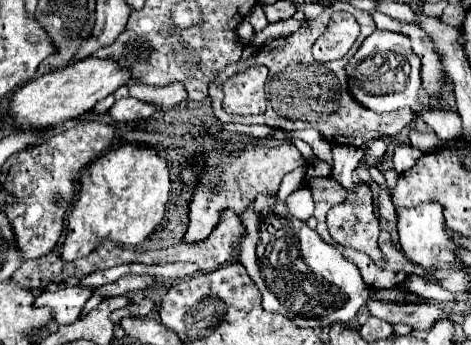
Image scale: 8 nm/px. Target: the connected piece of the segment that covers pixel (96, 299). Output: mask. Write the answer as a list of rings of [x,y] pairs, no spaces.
[[[126,274],[122,278],[118,278],[116,282],[112,284],[104,284],[100,288],[94,290],[92,298],[86,302],[86,308],[84,308],[84,314],[90,312],[94,306],[98,306],[104,298],[108,296],[122,296],[126,292],[138,292],[138,290],[146,290],[148,286],[154,284],[154,276],[136,276],[136,274]]]

